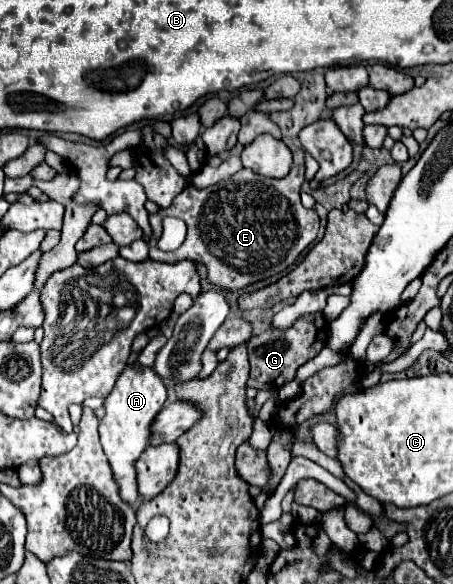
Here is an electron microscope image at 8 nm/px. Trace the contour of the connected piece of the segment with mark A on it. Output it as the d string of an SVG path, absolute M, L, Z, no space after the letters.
M131 367L123 369L113 391L105 399L107 413L99 425L101 445L113 469L113 479L119 487L119 495L131 507L135 507L135 499L139 497L135 461L151 443L151 425L159 415L159 411L163 409L165 399L167 399L167 389L153 369L131 369Z

